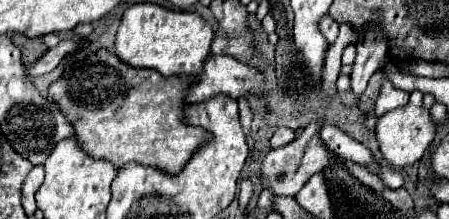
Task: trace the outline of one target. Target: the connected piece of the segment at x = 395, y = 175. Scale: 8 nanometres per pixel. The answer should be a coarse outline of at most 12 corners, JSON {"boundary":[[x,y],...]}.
{"boundary":[[381,168],[383,182],[389,188],[399,188],[403,176],[389,168]]}

